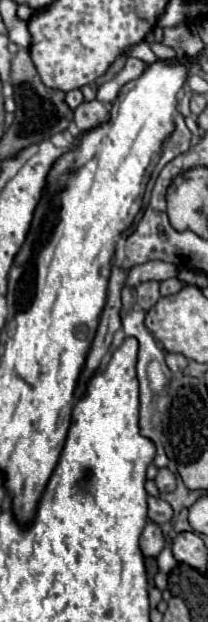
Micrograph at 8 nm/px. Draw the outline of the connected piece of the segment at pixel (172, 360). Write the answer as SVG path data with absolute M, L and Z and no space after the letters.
M166 354L166 366L170 368L172 374L178 374L186 368L188 360L182 356L182 354Z

